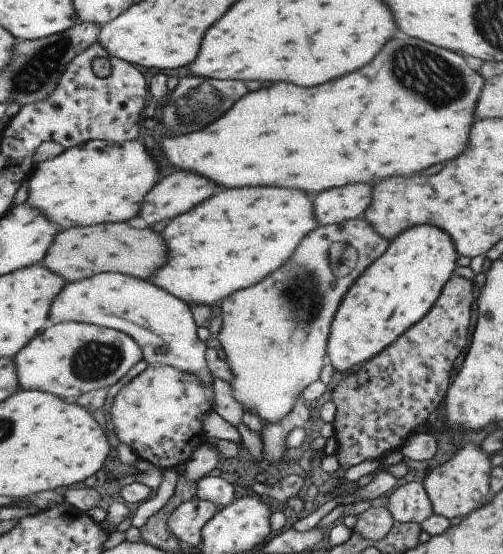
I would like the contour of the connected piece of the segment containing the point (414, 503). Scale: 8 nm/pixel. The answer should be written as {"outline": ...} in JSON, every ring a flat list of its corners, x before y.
{"outline":[[406,482,387,497,387,509,393,513,397,522,422,524,435,511,431,497,422,483]]}

